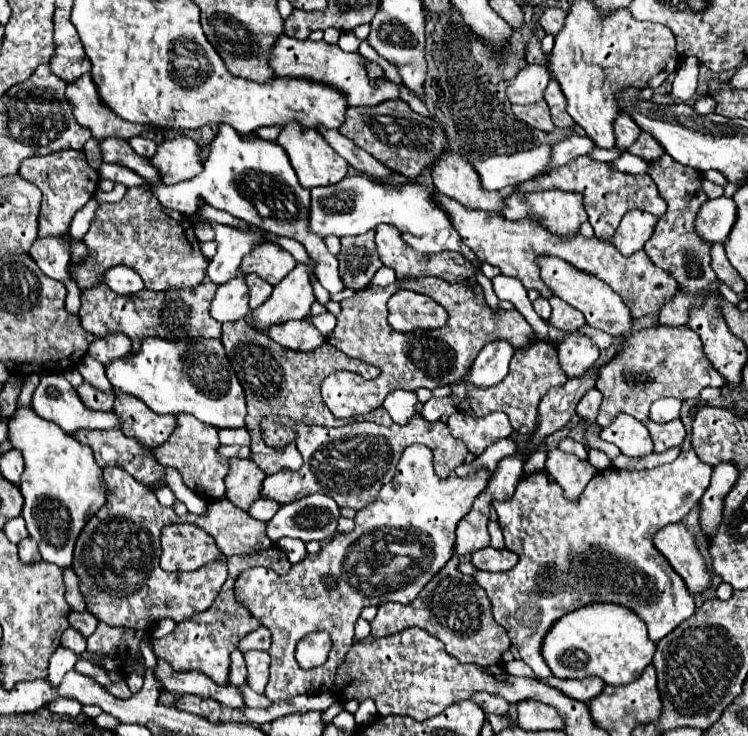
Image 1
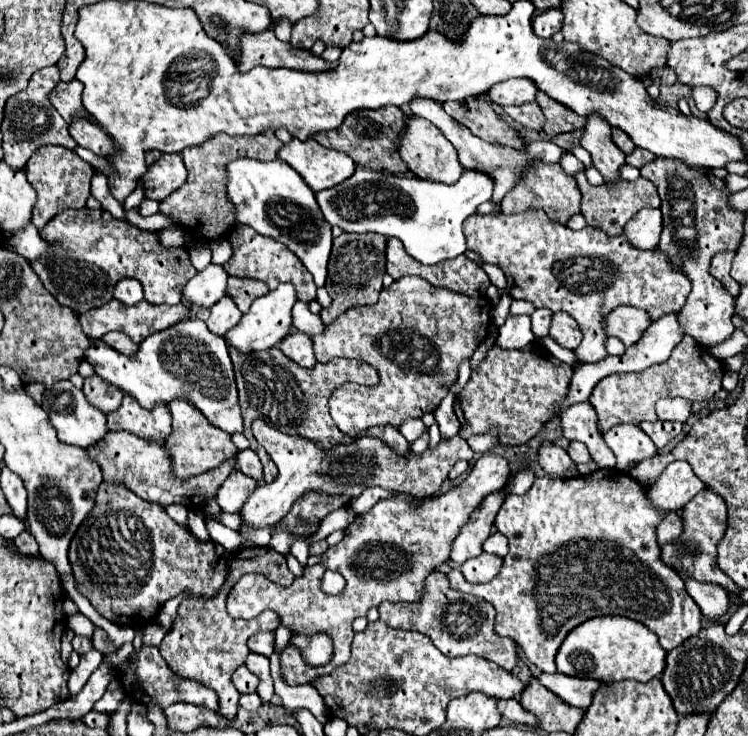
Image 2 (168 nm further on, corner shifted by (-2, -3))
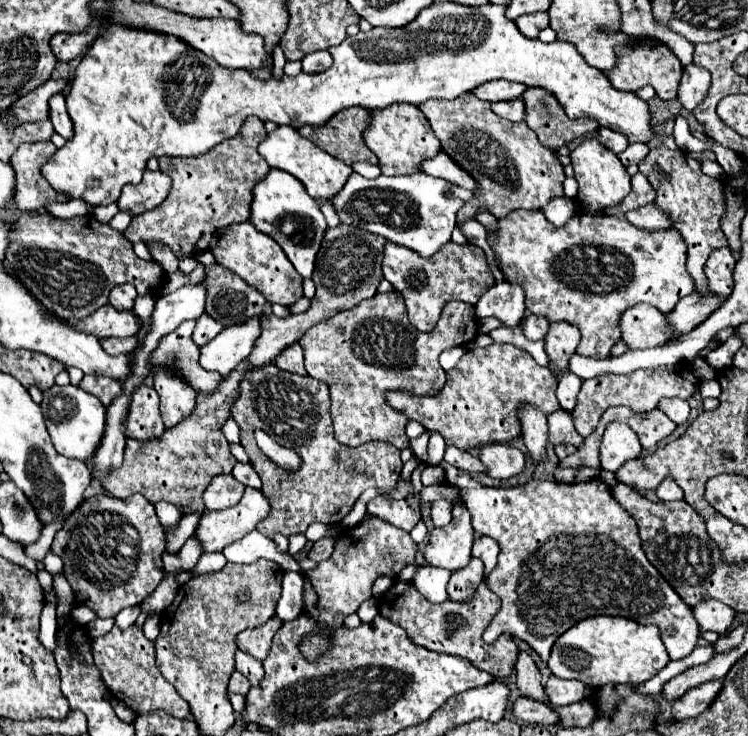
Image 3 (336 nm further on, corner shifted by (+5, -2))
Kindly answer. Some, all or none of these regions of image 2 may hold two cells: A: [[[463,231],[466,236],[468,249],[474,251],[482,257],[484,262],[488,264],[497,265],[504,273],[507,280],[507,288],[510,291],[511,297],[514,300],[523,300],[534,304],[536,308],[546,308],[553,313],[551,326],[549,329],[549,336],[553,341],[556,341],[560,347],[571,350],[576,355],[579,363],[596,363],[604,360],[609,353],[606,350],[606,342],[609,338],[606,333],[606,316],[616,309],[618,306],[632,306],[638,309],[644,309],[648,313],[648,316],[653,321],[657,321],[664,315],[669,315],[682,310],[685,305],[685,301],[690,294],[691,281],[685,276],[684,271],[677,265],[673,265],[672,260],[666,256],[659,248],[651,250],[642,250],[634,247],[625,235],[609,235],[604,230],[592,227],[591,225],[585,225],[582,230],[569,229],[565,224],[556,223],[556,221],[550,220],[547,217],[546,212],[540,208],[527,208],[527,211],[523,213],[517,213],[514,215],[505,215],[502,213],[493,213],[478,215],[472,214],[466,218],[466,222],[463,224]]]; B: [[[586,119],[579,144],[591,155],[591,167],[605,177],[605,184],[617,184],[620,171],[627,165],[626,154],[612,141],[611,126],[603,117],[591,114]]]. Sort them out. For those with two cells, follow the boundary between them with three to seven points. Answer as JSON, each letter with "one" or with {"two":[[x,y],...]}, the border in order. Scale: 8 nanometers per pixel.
{"A":{"two":[[553,314],[562,310],[567,312],[577,323],[582,333],[582,338],[574,351]]},"B":"one"}

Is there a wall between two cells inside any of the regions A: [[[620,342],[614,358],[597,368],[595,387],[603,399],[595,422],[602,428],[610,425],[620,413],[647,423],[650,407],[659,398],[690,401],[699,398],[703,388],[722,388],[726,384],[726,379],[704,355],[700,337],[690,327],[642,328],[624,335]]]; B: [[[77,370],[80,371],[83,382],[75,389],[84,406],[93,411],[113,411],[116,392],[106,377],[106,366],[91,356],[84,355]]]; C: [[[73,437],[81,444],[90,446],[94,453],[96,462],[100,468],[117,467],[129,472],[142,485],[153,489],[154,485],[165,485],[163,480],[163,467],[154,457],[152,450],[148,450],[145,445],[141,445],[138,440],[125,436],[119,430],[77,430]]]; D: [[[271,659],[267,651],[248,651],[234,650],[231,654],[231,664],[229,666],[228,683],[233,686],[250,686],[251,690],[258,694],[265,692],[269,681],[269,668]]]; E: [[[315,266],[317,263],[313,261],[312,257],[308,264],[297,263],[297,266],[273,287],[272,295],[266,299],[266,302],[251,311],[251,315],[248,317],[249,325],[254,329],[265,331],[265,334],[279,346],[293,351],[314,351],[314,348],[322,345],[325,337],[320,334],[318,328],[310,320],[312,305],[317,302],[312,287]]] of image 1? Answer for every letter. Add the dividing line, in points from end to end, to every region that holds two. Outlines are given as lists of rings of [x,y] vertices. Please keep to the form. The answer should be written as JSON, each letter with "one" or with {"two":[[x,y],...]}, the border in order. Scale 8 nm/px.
{"A":"one","B":{"two":[[83,381],[87,381],[97,389],[107,392],[114,391]]},"C":"one","D":{"two":[[243,653],[242,657],[246,666],[245,684]]},"E":{"two":[[309,317],[271,324],[264,330]]}}

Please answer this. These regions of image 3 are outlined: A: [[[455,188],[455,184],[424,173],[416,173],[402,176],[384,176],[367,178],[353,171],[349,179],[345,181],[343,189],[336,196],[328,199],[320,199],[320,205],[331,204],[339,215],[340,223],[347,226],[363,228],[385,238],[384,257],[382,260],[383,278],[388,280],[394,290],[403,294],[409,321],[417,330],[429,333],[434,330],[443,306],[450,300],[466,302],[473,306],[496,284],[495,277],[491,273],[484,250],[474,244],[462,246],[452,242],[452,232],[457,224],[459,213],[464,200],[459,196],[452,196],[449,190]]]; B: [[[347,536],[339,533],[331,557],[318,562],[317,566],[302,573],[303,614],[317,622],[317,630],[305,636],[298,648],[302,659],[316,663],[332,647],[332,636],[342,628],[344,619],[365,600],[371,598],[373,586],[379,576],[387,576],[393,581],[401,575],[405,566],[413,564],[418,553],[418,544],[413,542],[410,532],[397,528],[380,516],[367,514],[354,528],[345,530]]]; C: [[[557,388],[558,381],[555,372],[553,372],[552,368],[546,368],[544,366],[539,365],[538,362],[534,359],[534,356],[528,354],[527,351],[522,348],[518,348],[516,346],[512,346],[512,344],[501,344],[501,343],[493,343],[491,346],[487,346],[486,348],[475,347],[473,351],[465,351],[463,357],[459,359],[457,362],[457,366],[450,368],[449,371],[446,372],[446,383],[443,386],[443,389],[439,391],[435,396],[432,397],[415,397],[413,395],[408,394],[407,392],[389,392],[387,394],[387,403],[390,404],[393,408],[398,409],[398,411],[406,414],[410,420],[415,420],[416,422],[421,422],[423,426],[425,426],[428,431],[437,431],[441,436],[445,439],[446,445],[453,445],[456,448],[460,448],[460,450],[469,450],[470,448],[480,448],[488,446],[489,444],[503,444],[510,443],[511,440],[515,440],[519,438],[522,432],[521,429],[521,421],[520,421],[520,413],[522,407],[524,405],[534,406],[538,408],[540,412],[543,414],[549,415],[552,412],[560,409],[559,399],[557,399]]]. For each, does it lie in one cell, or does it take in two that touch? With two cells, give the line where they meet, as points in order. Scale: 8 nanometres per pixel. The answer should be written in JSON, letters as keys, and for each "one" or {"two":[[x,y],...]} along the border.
{"A":{"two":[[386,241],[393,241],[407,247],[415,251],[422,258],[429,258],[451,241]]},"B":"one","C":"one"}

